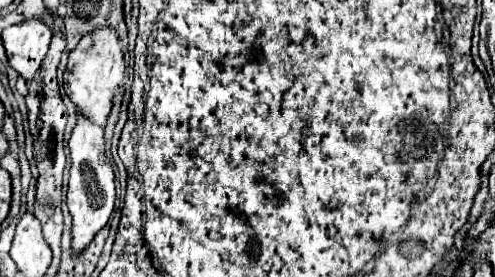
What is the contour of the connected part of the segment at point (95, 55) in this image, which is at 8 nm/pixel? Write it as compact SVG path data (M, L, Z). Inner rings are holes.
M109 28L95 30L93 34L81 38L79 46L69 54L69 62L63 74L63 88L85 118L105 126L109 112L113 108L113 96L119 92L123 72L125 72L125 60L115 30Z

